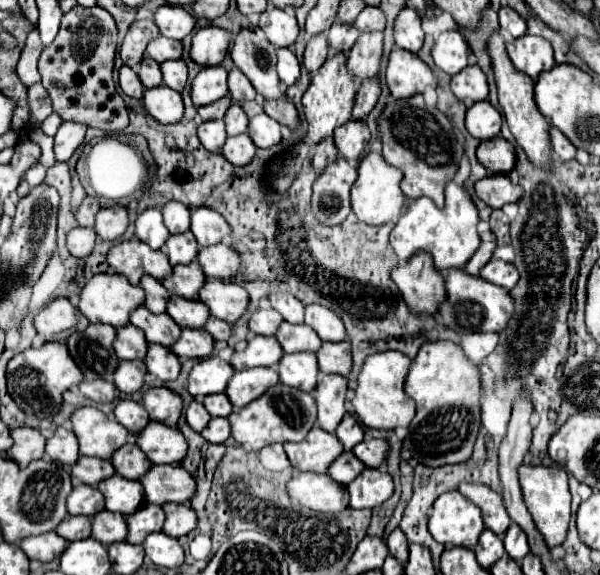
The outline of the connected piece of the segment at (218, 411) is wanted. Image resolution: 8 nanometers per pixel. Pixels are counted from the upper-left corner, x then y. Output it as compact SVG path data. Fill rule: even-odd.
M215 393L215 395L203 397L203 405L211 417L227 417L233 411L233 405L225 393Z

